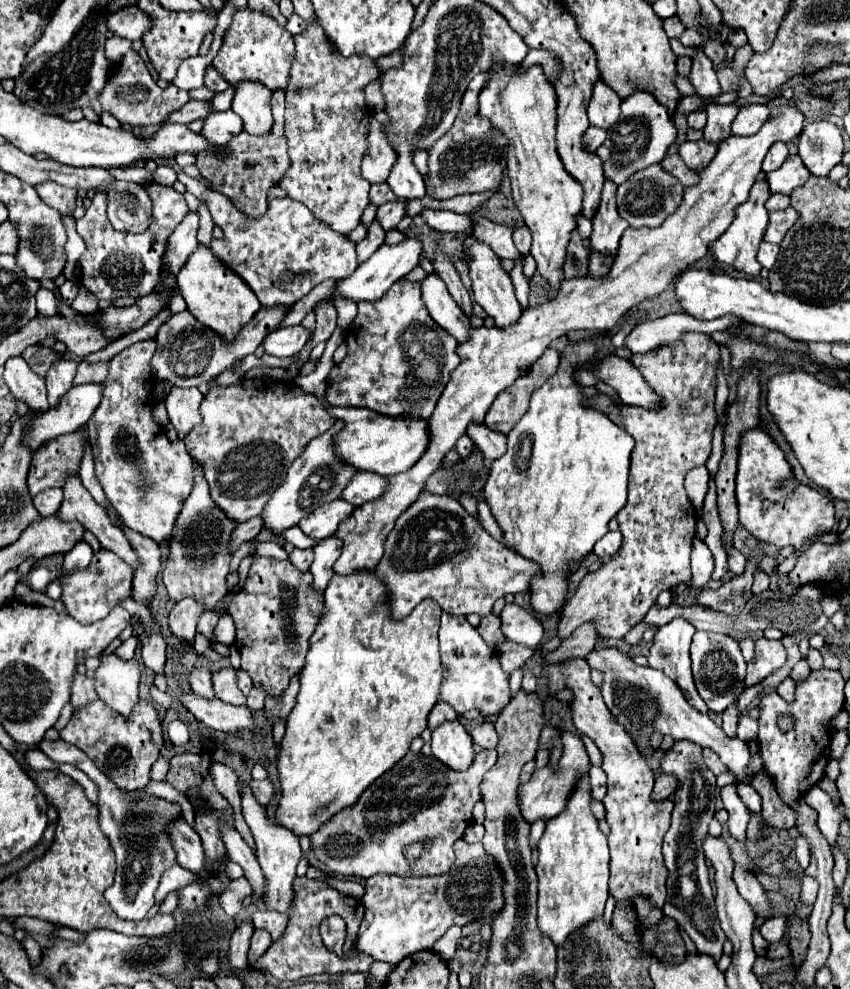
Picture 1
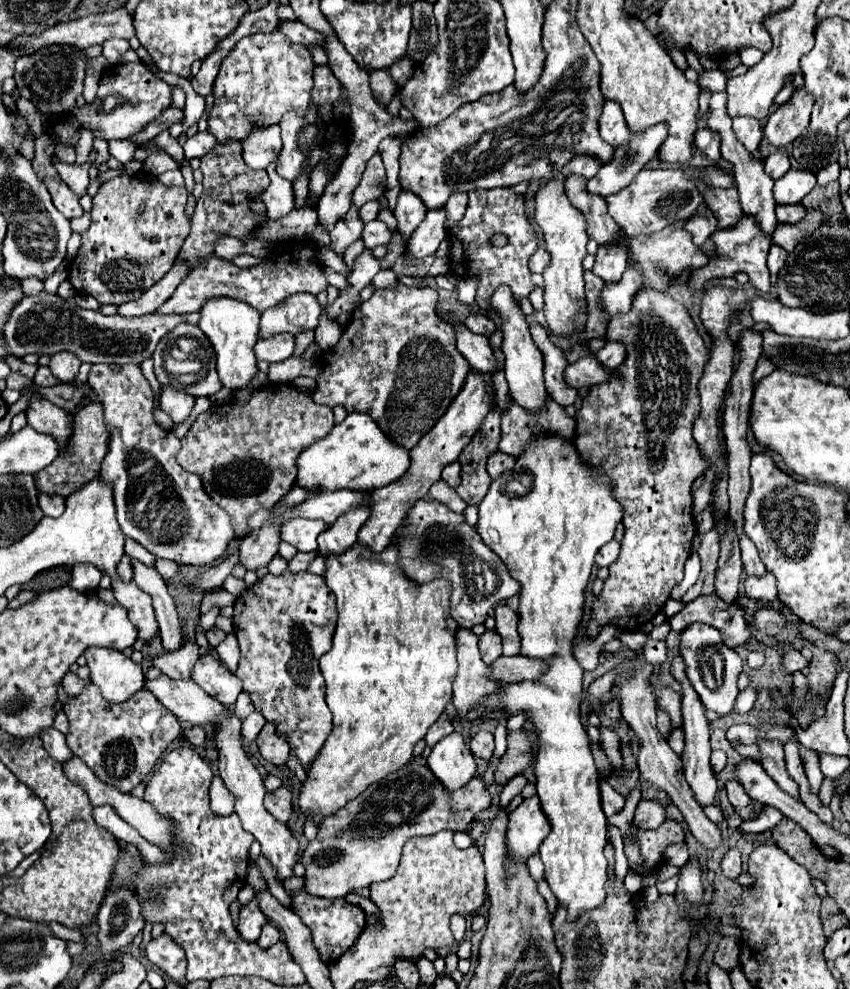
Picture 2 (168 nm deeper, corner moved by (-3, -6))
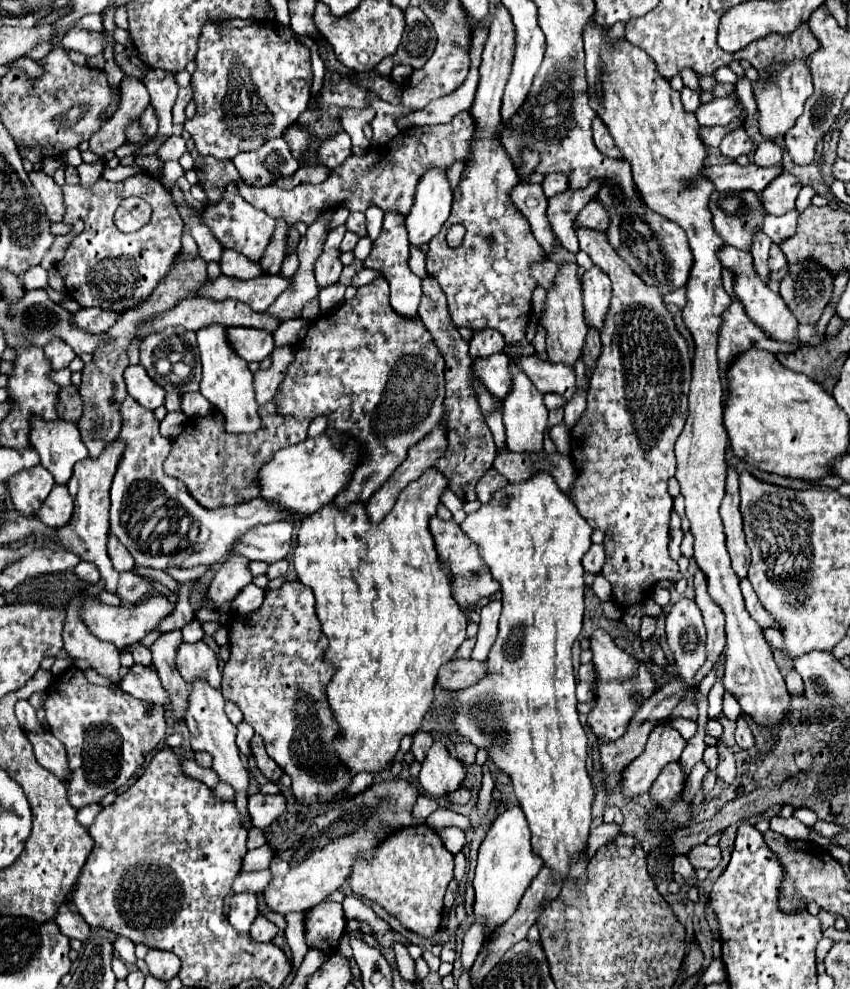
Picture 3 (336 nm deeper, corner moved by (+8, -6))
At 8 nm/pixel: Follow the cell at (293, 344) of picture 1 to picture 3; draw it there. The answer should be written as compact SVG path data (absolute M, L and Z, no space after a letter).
M231 327L227 331L227 337L235 353L241 355L245 361L263 361L275 347L273 335L255 327Z

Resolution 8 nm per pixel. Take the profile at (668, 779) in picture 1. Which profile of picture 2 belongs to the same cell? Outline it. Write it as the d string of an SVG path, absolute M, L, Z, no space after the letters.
M640 801L634 813L634 825L638 829L658 829L664 823L664 807L658 801Z

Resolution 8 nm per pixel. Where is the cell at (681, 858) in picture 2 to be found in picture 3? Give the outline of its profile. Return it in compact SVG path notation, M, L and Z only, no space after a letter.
M673 855L673 857L671 857L671 863L673 863L673 871L679 873L679 875L683 875L687 883L691 883L691 885L697 883L695 869L691 867L691 863L689 863L689 859L687 859L685 855Z

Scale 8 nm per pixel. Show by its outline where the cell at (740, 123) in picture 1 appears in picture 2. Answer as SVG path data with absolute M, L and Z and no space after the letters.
M736 117L732 129L734 129L738 141L740 141L750 153L754 153L754 151L760 147L762 129L760 129L760 121L758 121L758 119L752 119L752 117Z

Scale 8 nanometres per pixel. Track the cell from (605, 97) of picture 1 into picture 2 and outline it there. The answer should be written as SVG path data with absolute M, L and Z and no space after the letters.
M606 99L604 103L604 111L600 117L600 135L614 147L624 147L630 141L630 129L626 127L622 109L616 101Z

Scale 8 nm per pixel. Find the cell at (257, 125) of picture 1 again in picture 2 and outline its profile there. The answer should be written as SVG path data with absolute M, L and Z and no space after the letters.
M278 125L266 129L254 127L248 139L244 139L242 147L244 147L246 165L250 165L252 169L266 169L282 149L280 127Z

